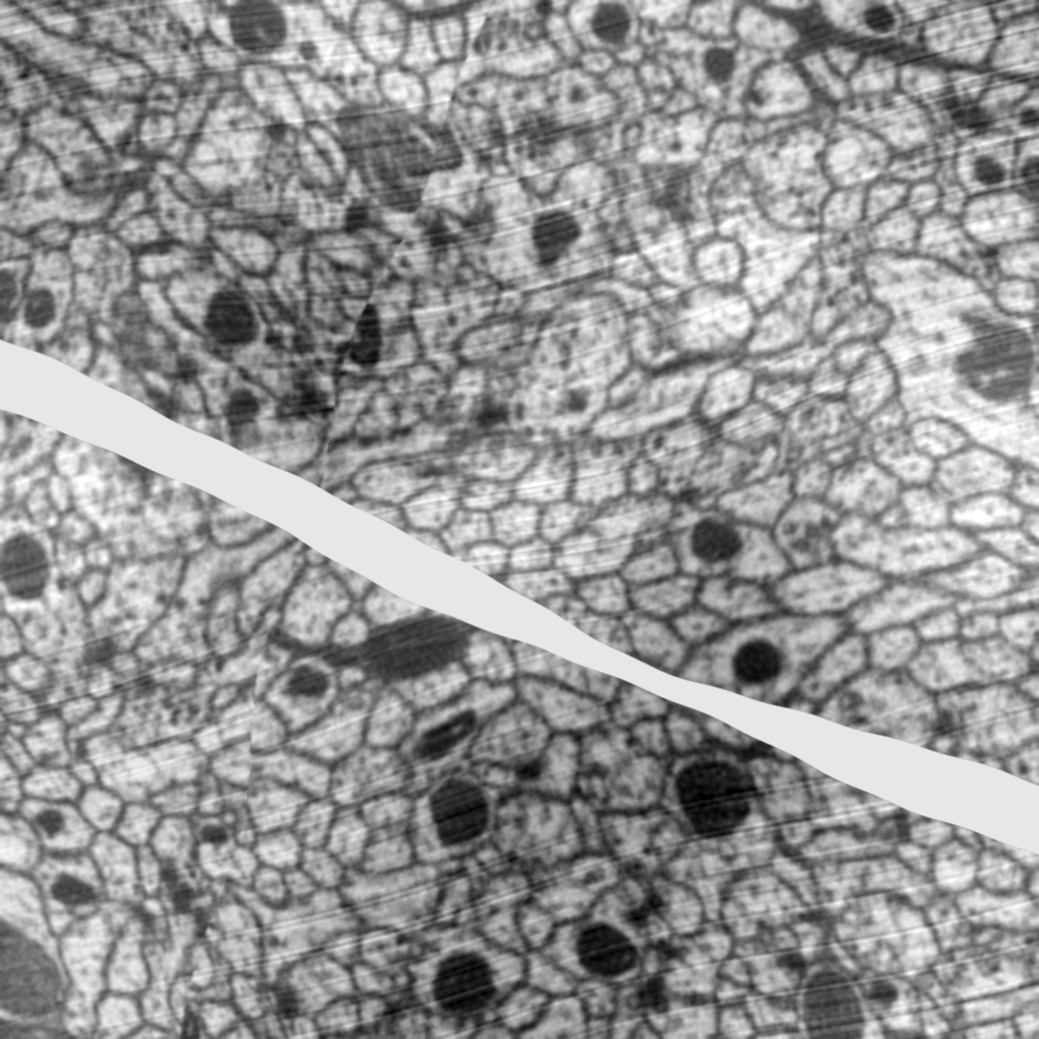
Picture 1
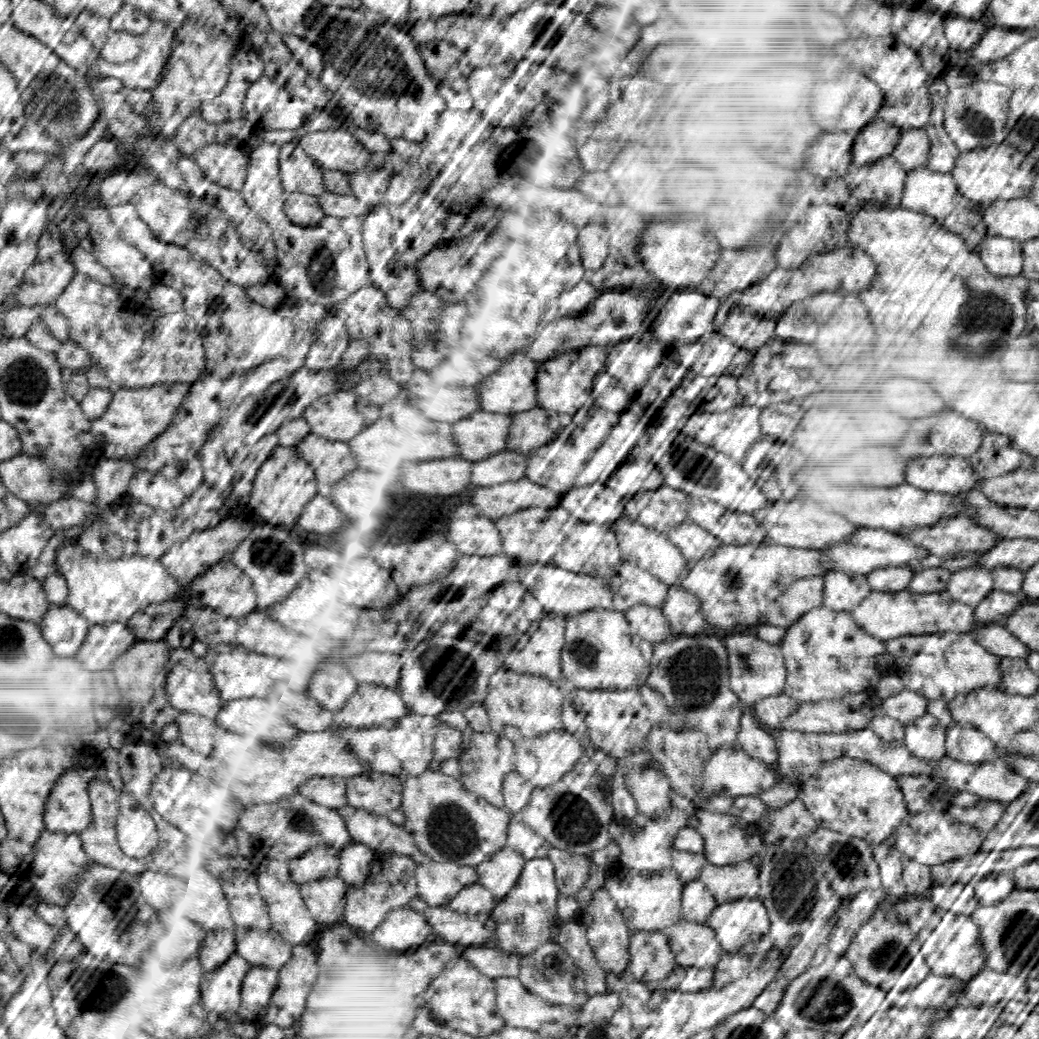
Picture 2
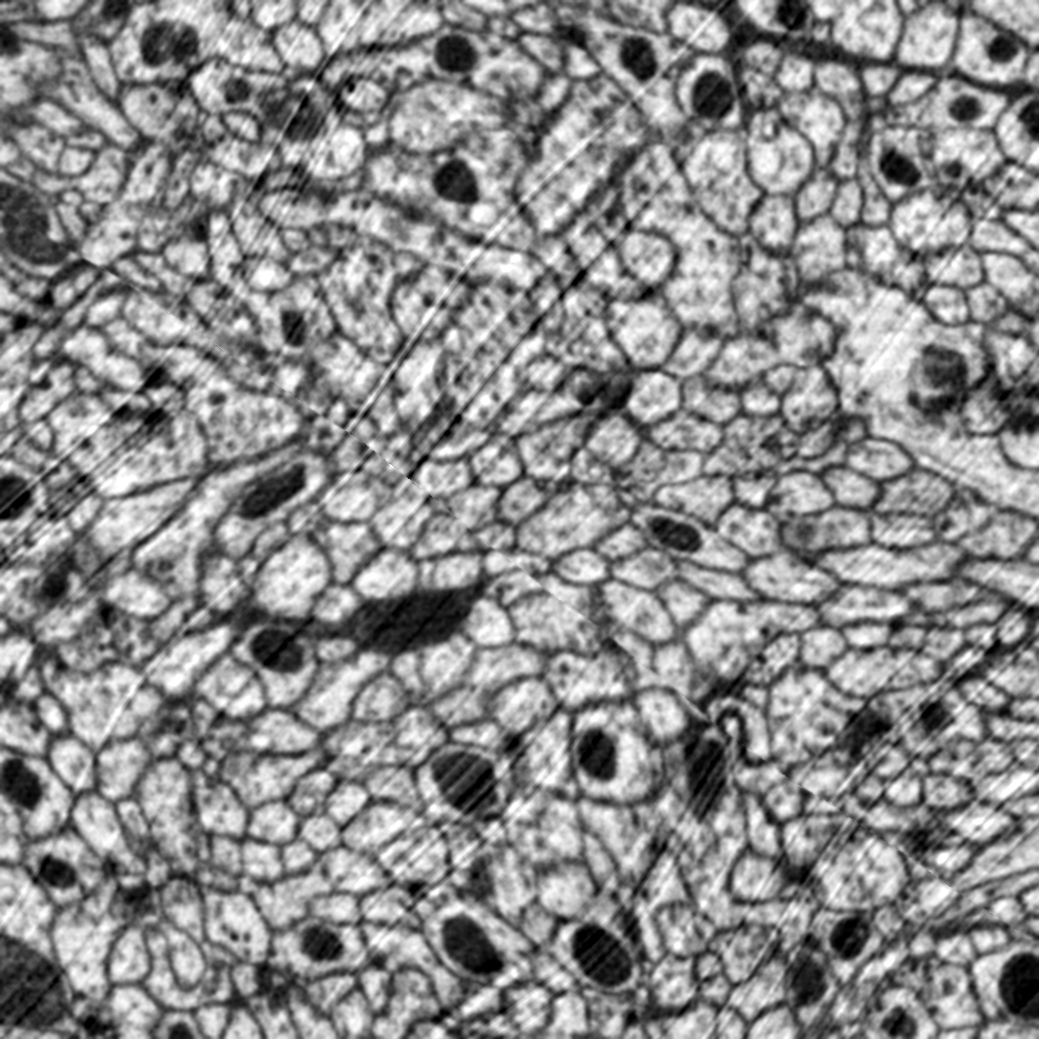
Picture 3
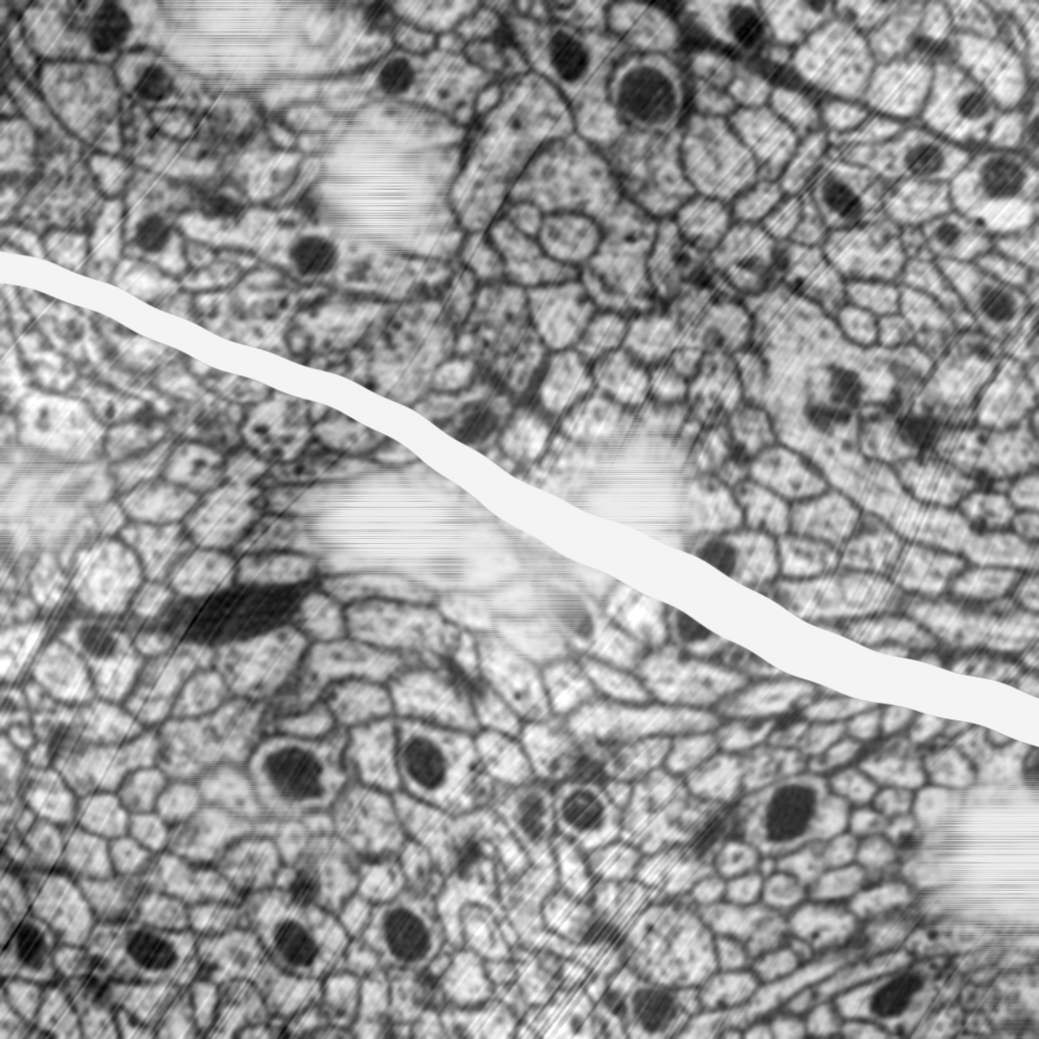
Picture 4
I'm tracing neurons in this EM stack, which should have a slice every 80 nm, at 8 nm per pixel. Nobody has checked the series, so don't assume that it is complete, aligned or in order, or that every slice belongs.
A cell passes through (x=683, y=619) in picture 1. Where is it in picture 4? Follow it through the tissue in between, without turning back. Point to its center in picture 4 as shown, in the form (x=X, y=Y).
(x=565, y=686)

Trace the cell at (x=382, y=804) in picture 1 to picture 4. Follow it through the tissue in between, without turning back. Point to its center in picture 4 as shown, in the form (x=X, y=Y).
(x=231, y=787)

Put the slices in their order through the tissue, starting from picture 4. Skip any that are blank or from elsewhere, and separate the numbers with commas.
4, 3, 2, 1

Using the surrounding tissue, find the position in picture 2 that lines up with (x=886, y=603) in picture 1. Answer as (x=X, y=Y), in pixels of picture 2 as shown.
(x=839, y=553)

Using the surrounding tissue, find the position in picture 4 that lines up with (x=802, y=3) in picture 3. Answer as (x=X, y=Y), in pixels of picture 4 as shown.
(x=758, y=22)

